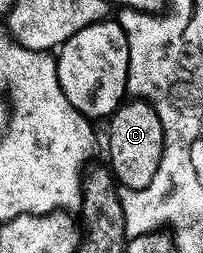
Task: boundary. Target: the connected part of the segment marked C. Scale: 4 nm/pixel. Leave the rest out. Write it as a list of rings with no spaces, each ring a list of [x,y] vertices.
[[[132,98],[124,102],[110,116],[107,127],[107,159],[115,182],[128,192],[138,193],[148,187],[161,165],[163,156],[163,130],[161,117],[141,99]]]

